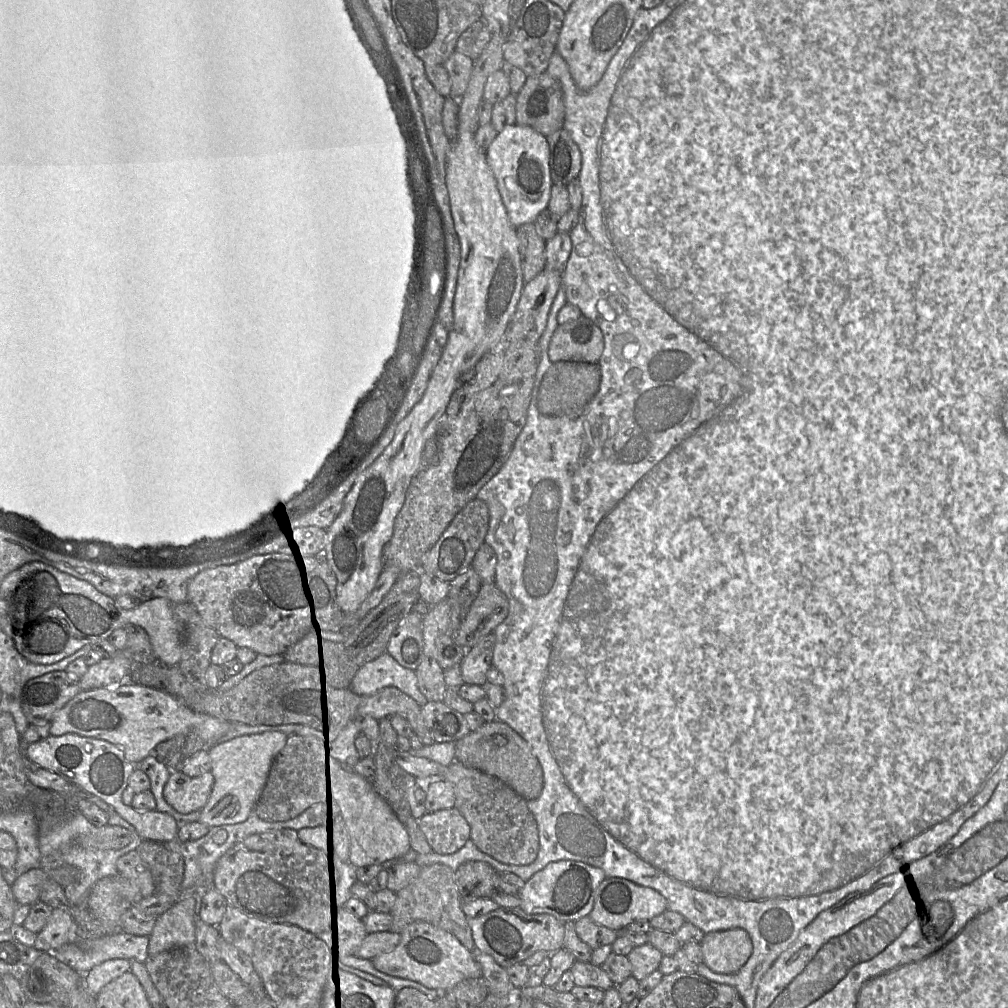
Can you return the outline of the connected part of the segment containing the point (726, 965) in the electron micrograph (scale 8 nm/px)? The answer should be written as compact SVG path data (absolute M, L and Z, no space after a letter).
M740 928L707 933L700 945L703 963L720 974L738 972L753 952L749 933Z

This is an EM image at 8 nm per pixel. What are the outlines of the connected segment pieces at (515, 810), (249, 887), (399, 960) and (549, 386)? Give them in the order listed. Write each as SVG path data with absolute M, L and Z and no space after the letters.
M457 761L446 768L443 779L452 784L455 807L469 823L471 839L482 852L505 864L528 865L535 861L539 829L523 797L500 779Z
M294 830L253 834L237 842L217 862L210 887L214 887L234 907L249 917L265 922L283 923L320 934L338 915L341 903L341 880L331 867L330 855L309 845L303 845Z
M423 921L407 925L400 943L390 952L373 958L372 964L380 972L409 979L436 990L446 992L461 981L482 976L482 968L473 952L468 950L453 934Z
M552 363L540 384L537 398L539 413L548 417L574 415L588 405L597 394L600 386L600 379L600 367L597 363Z

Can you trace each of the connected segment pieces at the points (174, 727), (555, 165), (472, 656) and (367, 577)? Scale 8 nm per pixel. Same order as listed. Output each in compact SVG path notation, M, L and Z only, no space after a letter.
M124 682L113 687L81 691L55 714L50 722L50 734L52 736L62 736L66 733L73 733L105 740L119 747L123 751L125 759L129 763L136 765L152 755L159 743L189 731L196 731L207 745L212 746L222 742L231 724L232 722L192 711L182 701L166 691L145 687L141 684Z
M563 127L546 137L549 150L549 168L553 184L567 185L579 177L582 156L579 147Z
M490 633L466 651L463 660L459 664L464 684L480 686L486 684L487 672L493 666L492 658L495 642L495 633Z
M461 124L458 126L458 137L452 142L446 179L454 226L461 245L461 261L454 297L454 324L452 330L449 331L445 349L430 378L423 398L398 425L393 441L382 455L357 478L344 500L342 511L326 531L326 546L323 557L336 576L337 603L344 615L353 614L360 608L384 570L383 549L393 536L394 523L405 503L410 483L421 470L424 445L438 434L451 396L458 388L460 373L473 370L478 361L506 337L507 329L515 314L525 284L517 228L509 220L496 179L488 165L486 151L478 146L475 132L465 130Z

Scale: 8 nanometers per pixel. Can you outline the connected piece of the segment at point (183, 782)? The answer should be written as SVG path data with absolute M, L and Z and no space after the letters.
M171 771L163 789L165 801L178 813L189 814L200 811L208 802L214 778L207 772L189 777L180 771Z

